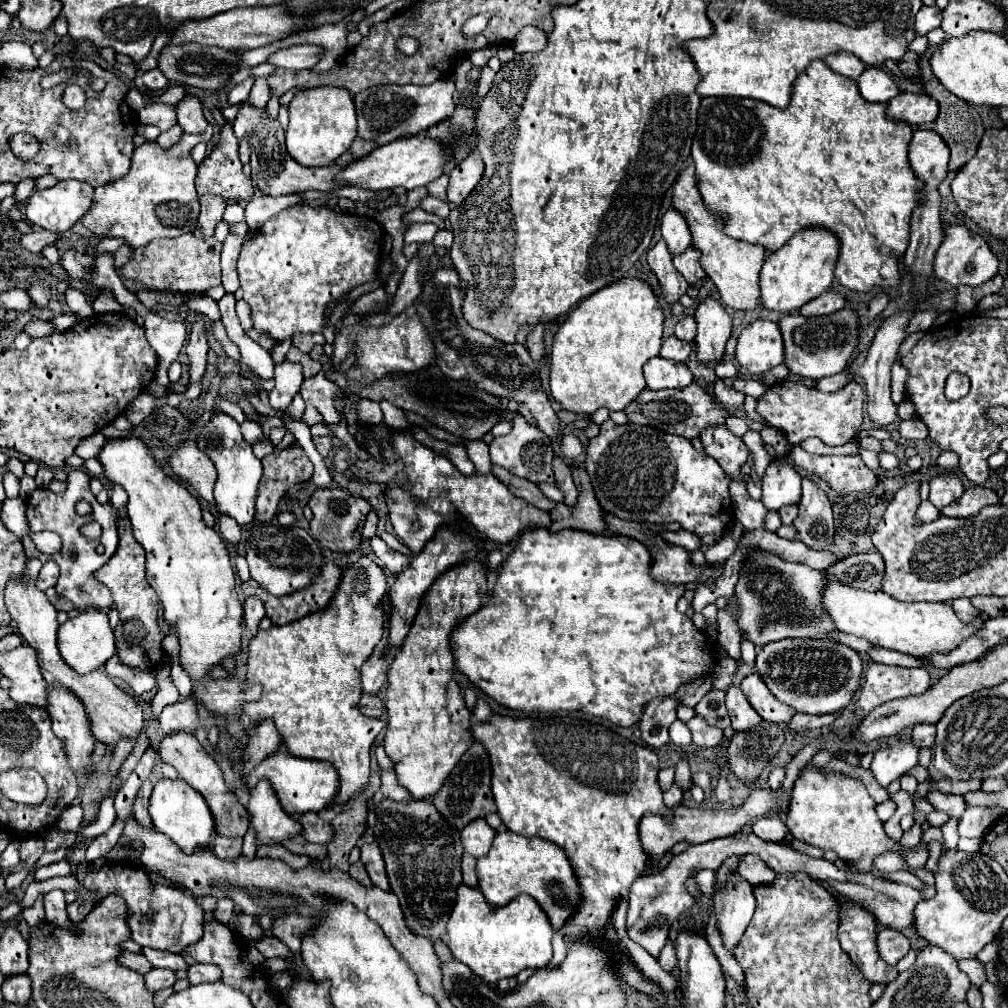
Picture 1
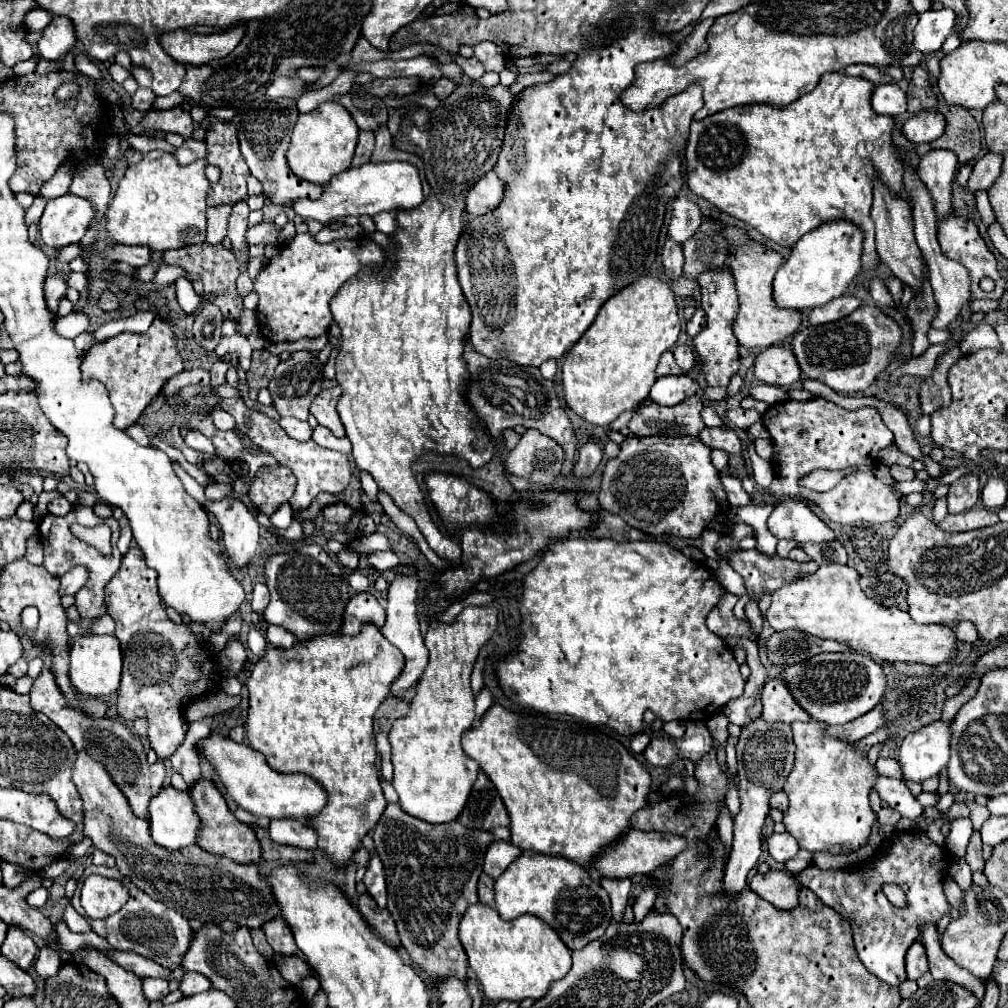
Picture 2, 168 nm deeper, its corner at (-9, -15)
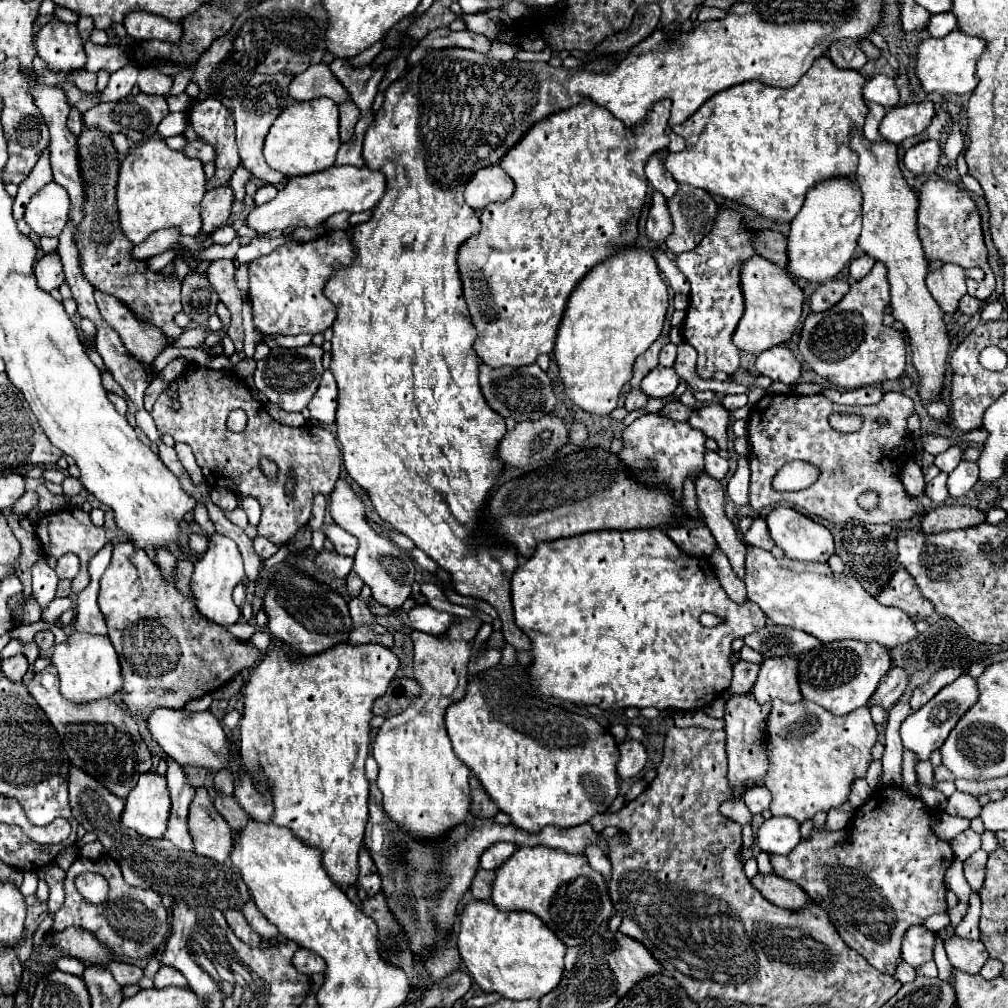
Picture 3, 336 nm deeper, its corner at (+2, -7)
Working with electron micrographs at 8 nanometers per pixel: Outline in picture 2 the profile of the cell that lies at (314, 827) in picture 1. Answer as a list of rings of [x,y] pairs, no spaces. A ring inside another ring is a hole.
[[[271,819],[271,839],[281,845],[293,845],[301,849],[317,849],[317,837],[311,827],[297,819]]]

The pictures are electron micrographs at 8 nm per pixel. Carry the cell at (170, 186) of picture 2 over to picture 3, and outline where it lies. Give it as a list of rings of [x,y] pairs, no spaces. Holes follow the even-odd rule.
[[[148,139],[132,149],[120,163],[116,185],[116,209],[124,235],[136,245],[158,229],[176,227],[182,235],[196,235],[200,223],[200,201],[206,193],[206,175],[200,159],[190,159],[166,147],[162,139]]]

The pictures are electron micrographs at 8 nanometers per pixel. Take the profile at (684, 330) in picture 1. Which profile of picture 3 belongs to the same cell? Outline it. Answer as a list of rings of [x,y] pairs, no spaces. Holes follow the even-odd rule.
[[[666,343],[660,351],[660,365],[662,367],[672,367],[676,361],[676,345],[674,343]]]

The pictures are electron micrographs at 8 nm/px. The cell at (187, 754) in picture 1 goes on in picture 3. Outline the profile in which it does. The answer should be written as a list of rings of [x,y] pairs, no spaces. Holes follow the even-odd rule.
[[[206,787],[196,789],[188,813],[188,829],[198,855],[224,861],[232,853],[236,837],[224,817],[214,809]]]

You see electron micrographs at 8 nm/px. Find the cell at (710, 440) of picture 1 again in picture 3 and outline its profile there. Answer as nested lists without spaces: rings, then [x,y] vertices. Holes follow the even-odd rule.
[[[710,403],[694,409],[694,413],[688,419],[690,427],[700,429],[706,437],[714,439],[720,449],[726,449],[726,431],[728,431],[728,411],[720,403]]]

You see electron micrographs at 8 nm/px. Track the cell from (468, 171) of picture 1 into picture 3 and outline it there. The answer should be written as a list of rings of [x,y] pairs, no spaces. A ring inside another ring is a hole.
[[[492,165],[492,167],[484,167],[484,169],[476,171],[476,175],[472,175],[472,179],[466,185],[464,199],[474,211],[480,211],[492,201],[508,199],[512,195],[512,191],[514,191],[514,185],[512,185],[510,177],[504,175],[504,171],[500,167]]]

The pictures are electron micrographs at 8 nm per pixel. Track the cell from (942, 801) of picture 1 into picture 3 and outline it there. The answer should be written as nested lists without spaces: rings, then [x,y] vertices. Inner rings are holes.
[[[978,849],[976,853],[972,853],[966,861],[964,861],[964,875],[970,883],[972,889],[980,889],[982,881],[984,881],[984,869],[986,869],[986,857],[988,853],[984,849]]]

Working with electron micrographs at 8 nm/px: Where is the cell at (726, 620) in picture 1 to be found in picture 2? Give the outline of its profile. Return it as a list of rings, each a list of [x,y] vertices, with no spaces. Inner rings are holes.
[[[733,551],[725,557],[725,561],[745,579],[745,587],[749,597],[759,599],[765,591],[773,593],[783,583],[795,575],[803,575],[807,571],[815,571],[815,563],[795,563],[791,559],[781,559],[777,555],[767,557],[759,551]]]

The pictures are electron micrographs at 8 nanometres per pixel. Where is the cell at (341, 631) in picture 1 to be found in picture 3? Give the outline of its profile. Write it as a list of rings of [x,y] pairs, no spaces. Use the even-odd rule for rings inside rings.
[[[338,643],[336,647],[332,647],[332,651],[326,651],[324,655],[304,655],[304,663],[292,663],[292,659],[288,659],[288,655],[284,655],[284,647],[280,649],[272,649],[266,651],[266,655],[262,657],[262,661],[250,671],[250,677],[244,685],[244,713],[240,719],[240,753],[244,759],[246,769],[252,773],[252,769],[256,769],[256,763],[262,765],[262,771],[268,775],[270,781],[270,793],[274,799],[274,823],[288,827],[296,837],[300,837],[306,845],[316,847],[322,851],[322,865],[326,869],[326,873],[332,877],[332,881],[336,881],[338,885],[354,885],[356,877],[358,877],[358,851],[362,847],[362,837],[364,837],[364,827],[368,821],[368,779],[364,775],[364,761],[370,753],[370,719],[372,719],[372,703],[376,701],[376,697],[384,695],[390,681],[394,679],[396,671],[398,671],[398,657],[394,655],[394,651],[390,651],[384,645],[374,645],[374,643],[364,643],[364,645],[352,645],[352,643]]]

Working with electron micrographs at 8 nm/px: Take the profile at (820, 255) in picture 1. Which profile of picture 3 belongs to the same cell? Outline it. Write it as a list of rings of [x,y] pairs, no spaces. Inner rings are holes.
[[[832,179],[824,181],[816,187],[812,187],[806,195],[804,209],[800,209],[800,215],[790,223],[790,233],[788,233],[788,265],[786,271],[792,279],[802,279],[806,283],[824,283],[834,279],[854,257],[856,245],[858,245],[858,235],[862,229],[862,193],[856,183],[848,179]],[[842,219],[852,219],[850,225],[844,225]]]

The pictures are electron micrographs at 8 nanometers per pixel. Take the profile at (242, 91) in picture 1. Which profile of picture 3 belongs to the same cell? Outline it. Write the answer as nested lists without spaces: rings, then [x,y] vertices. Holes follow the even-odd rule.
[[[326,63],[308,67],[304,73],[296,75],[290,83],[290,97],[296,101],[310,101],[316,97],[330,97],[334,103],[350,101],[350,93],[332,75]]]

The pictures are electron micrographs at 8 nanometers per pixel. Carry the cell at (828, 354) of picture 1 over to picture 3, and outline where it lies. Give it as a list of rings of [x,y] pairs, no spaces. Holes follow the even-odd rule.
[[[876,261],[872,271],[850,287],[840,303],[824,313],[806,317],[798,335],[802,361],[820,377],[842,389],[866,387],[886,379],[900,379],[906,363],[906,343],[902,331],[882,323],[884,309],[890,305],[890,283],[884,263]]]

